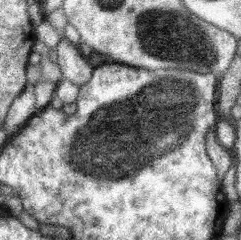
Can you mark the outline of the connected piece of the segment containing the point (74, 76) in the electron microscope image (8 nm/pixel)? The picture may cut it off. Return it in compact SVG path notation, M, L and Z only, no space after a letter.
M65 37L59 40L56 47L58 54L58 65L62 70L64 80L79 86L89 82L94 66L83 57L79 45L74 45Z

